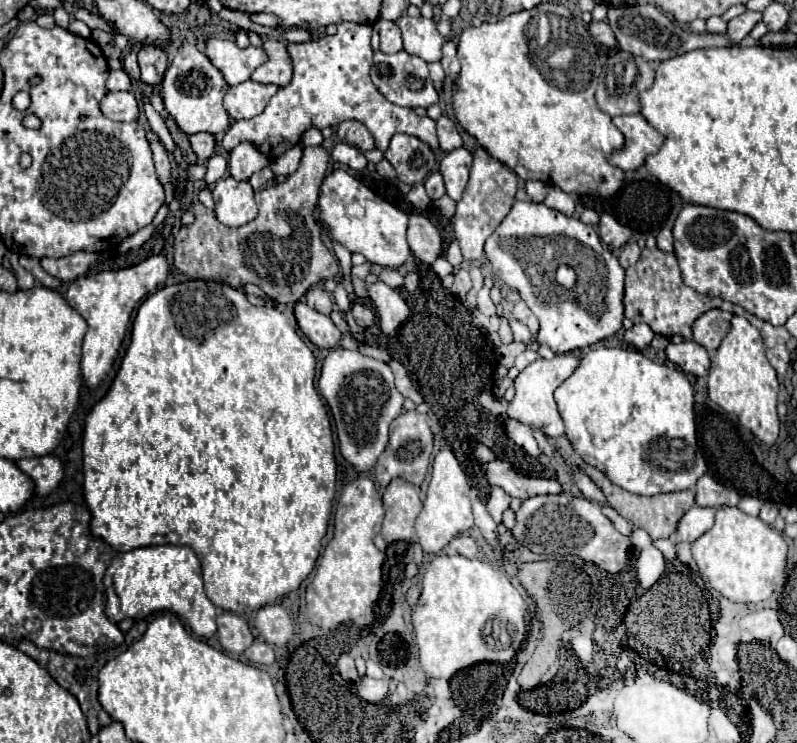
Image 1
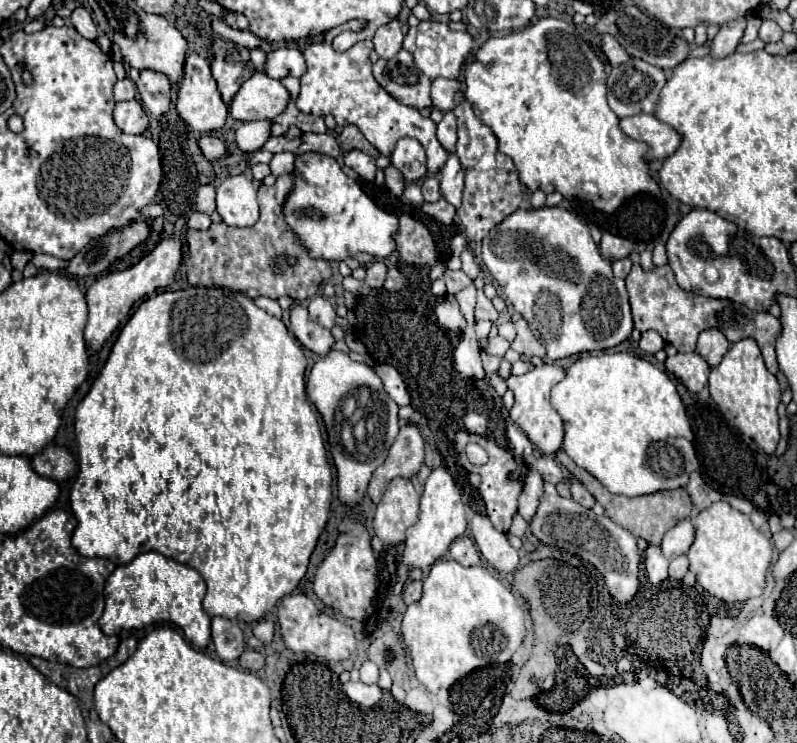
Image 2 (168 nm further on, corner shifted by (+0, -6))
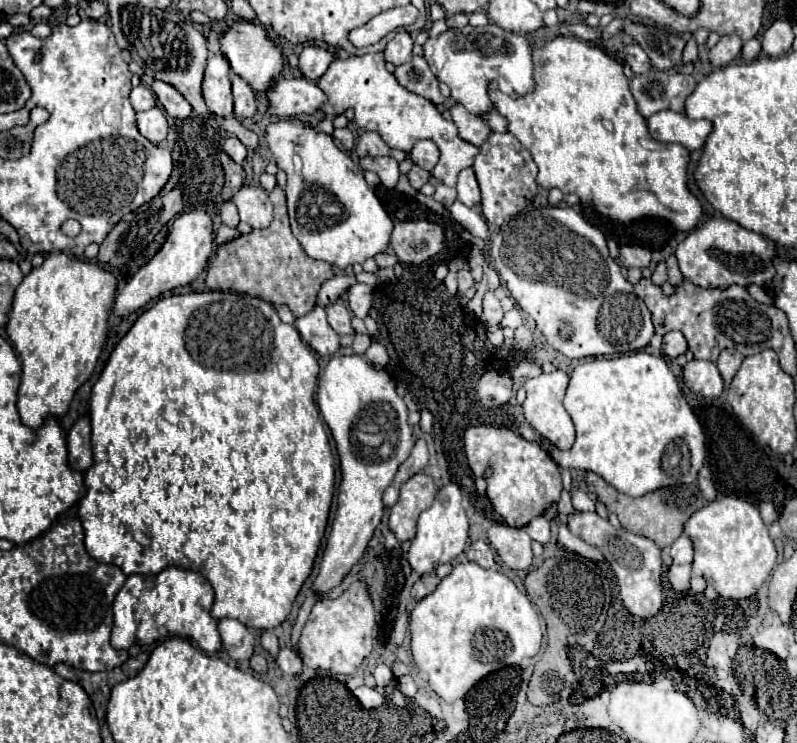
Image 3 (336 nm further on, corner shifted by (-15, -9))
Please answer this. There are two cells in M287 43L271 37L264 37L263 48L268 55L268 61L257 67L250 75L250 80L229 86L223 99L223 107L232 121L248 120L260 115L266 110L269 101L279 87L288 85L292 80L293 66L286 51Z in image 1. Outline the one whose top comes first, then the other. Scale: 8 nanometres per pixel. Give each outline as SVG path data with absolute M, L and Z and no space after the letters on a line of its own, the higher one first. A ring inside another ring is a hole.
M264 37L263 48L268 55L268 61L252 72L250 80L263 85L288 85L292 80L293 66L286 47L287 43L283 40Z
M247 80L229 86L223 99L223 107L232 121L248 120L266 110L279 85L260 84Z

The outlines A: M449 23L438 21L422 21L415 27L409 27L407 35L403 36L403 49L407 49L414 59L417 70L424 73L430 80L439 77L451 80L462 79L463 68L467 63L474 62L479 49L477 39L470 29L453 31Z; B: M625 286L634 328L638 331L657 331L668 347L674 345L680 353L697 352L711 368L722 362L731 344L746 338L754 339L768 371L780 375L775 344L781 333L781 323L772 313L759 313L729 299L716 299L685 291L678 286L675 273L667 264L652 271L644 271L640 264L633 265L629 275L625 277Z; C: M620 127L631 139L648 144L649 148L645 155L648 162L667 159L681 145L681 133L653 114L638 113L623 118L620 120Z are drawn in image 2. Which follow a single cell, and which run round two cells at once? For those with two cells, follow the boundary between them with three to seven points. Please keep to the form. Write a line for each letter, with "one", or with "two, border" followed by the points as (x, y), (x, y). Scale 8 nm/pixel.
A: one
B: two, border (731, 343), (719, 330), (707, 328), (697, 337), (697, 351)
C: one

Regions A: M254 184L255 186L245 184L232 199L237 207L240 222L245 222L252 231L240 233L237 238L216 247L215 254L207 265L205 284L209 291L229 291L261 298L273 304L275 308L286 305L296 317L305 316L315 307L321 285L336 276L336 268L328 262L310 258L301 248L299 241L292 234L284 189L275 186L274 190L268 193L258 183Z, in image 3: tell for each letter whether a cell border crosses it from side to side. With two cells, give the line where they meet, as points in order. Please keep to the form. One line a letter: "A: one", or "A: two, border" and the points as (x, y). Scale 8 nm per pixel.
A: two, border (268, 193), (268, 198), (273, 206), (273, 219), (266, 227), (252, 229)

